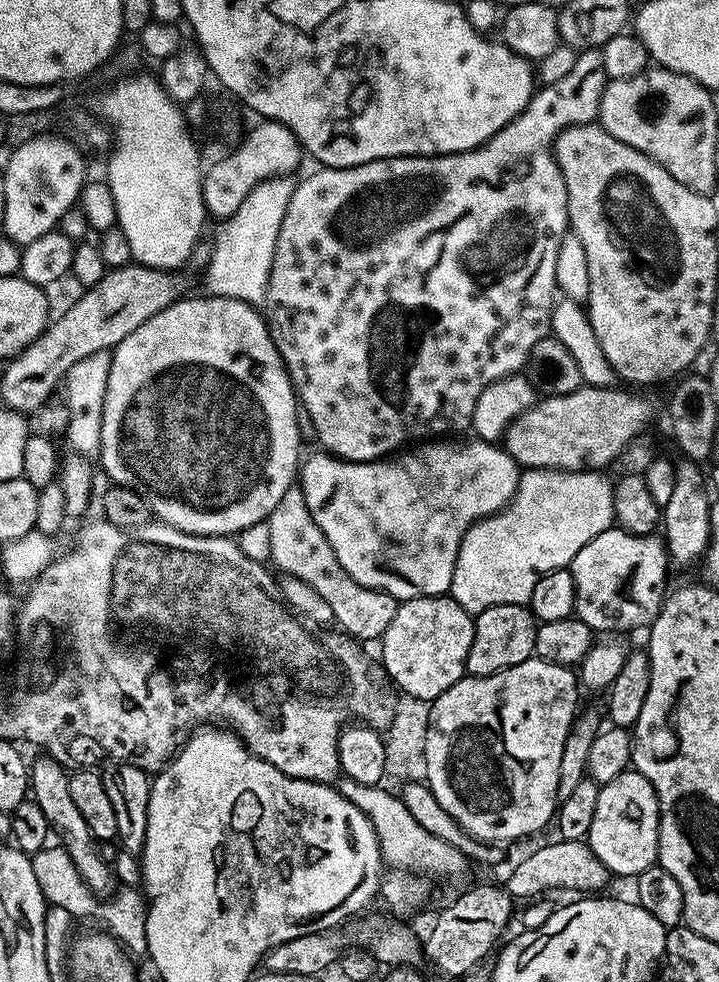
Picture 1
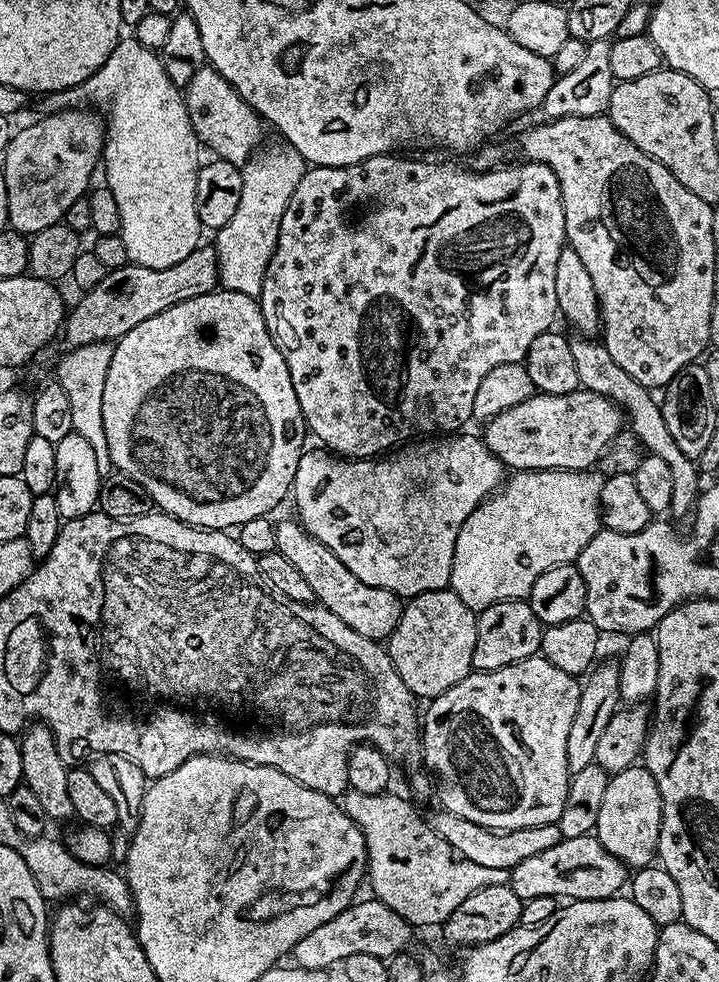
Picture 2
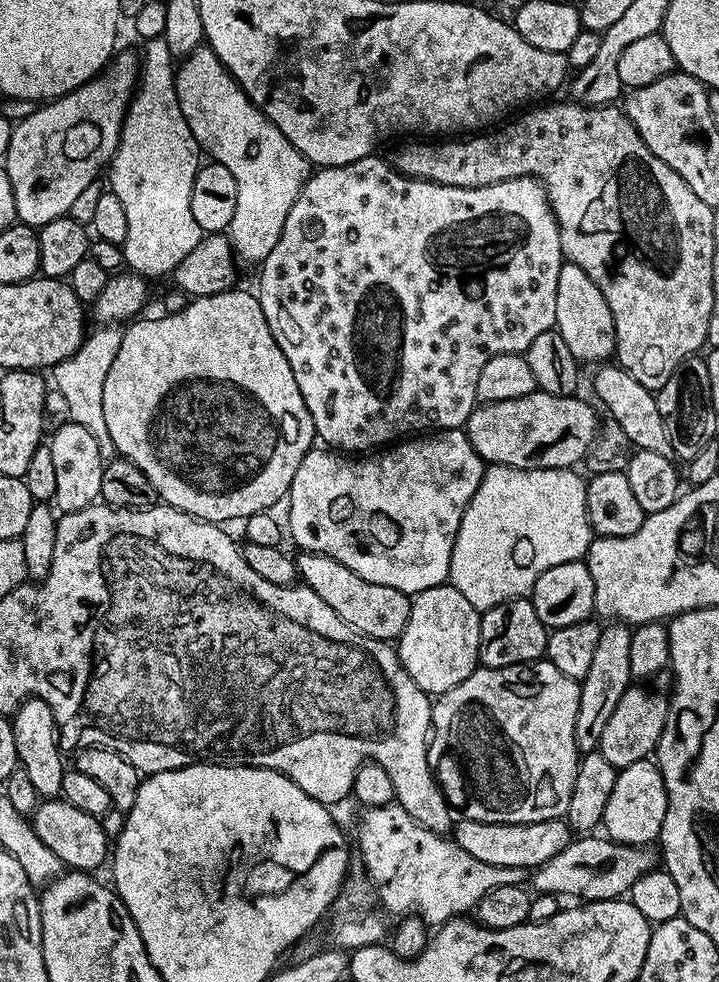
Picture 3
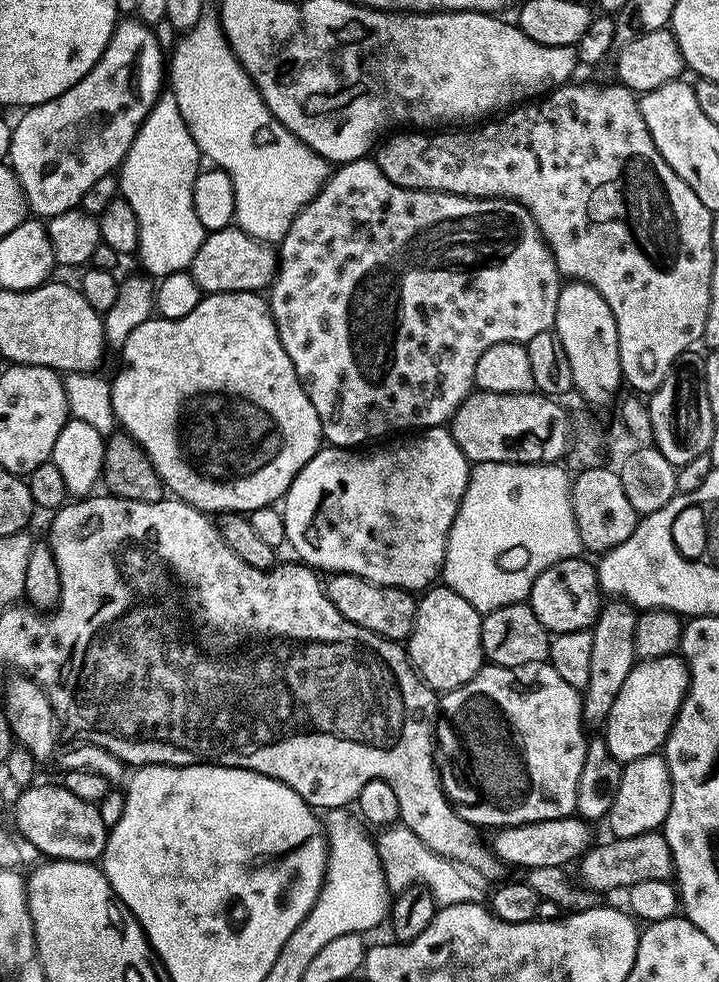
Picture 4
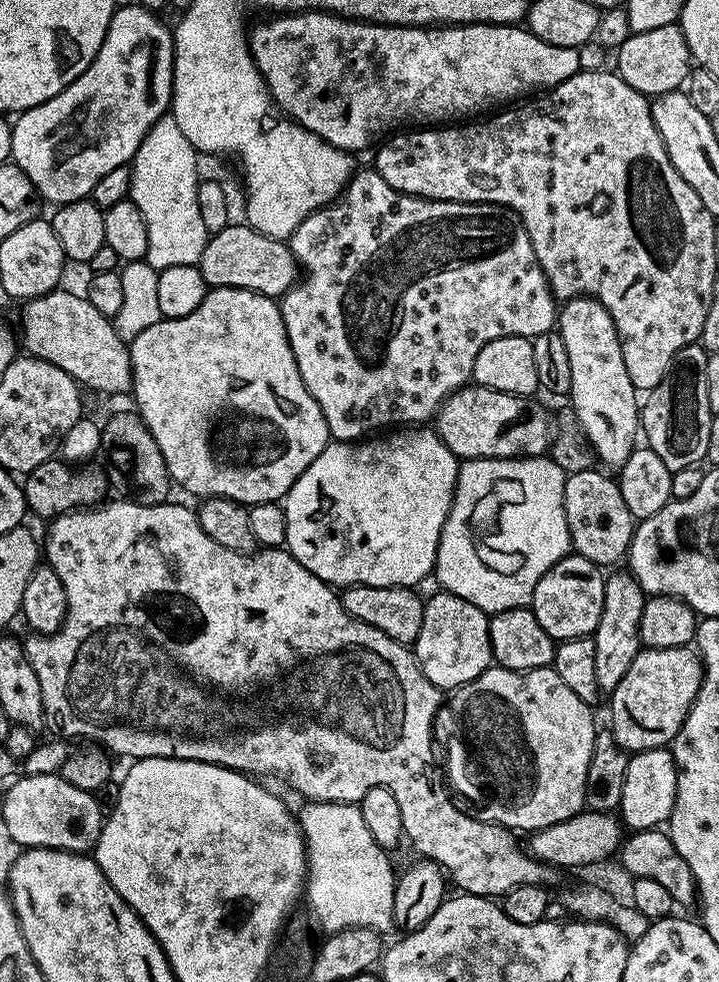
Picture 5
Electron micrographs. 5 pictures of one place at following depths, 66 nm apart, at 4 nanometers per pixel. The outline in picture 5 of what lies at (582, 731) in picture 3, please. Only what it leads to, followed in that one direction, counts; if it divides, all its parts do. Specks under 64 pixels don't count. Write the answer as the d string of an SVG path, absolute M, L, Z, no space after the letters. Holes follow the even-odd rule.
M612 570L607 573L604 582L604 601L602 602L602 618L598 618L598 626L591 638L594 642L594 670L598 673L598 686L601 693L610 694L622 682L626 670L630 670L630 662L641 650L640 623L646 593L642 586L627 570Z

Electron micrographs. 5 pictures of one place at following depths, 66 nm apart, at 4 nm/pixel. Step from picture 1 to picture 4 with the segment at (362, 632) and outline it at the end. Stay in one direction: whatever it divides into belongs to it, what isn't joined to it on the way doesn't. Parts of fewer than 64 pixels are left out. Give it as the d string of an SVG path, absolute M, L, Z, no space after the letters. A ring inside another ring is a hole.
M337 572L327 577L326 591L330 602L334 602L338 614L342 614L342 618L346 618L382 638L404 642L414 630L418 600L409 589L391 588L385 584L371 584L370 581L363 580L361 576Z

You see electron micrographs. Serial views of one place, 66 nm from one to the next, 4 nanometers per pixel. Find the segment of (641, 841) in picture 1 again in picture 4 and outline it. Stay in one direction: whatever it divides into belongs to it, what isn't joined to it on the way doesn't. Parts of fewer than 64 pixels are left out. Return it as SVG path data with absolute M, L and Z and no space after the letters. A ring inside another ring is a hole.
M653 754L637 760L627 761L623 765L622 782L618 785L618 794L614 798L614 806L610 806L610 814L606 825L613 837L623 837L655 832L663 825L666 814L670 810L672 783L670 770L663 755Z

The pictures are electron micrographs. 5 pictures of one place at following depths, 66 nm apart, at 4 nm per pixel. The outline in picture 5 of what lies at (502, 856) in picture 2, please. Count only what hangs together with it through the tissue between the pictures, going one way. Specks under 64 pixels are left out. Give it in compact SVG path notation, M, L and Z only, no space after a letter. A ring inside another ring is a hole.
M585 810L577 816L566 818L554 826L540 828L527 837L526 848L536 859L553 869L584 868L587 864L596 864L607 856L615 857L622 843L622 824L615 815L606 812Z

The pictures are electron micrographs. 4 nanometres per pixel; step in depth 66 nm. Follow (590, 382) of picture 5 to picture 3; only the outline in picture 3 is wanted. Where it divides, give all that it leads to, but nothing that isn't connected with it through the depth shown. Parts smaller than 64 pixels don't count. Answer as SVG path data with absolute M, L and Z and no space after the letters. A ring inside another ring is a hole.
M565 262L560 266L556 291L555 331L562 334L566 346L570 346L570 354L574 354L577 362L584 363L585 360L586 363L595 365L597 362L608 362L613 359L616 350L616 331L610 306L606 306L606 298L602 298L602 290L594 286L590 274L586 274L586 270L582 270L582 266L577 264Z

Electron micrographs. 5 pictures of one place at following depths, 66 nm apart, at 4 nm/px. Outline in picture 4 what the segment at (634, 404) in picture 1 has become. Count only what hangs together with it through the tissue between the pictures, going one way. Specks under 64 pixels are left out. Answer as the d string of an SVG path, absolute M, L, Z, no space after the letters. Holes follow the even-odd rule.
M474 390L452 415L454 442L472 464L555 464L568 455L573 421L559 399L535 390L522 394L498 394Z

